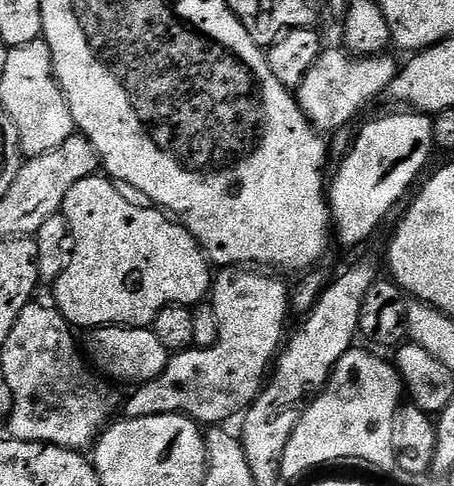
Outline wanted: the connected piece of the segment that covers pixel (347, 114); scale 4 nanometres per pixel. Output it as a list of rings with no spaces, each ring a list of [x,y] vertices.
[[[326,46],[307,77],[303,77],[303,81],[295,89],[295,98],[301,111],[309,118],[310,125],[322,133],[337,133],[345,129],[372,99],[388,92],[399,70],[399,63],[389,53],[358,57],[338,47]]]

